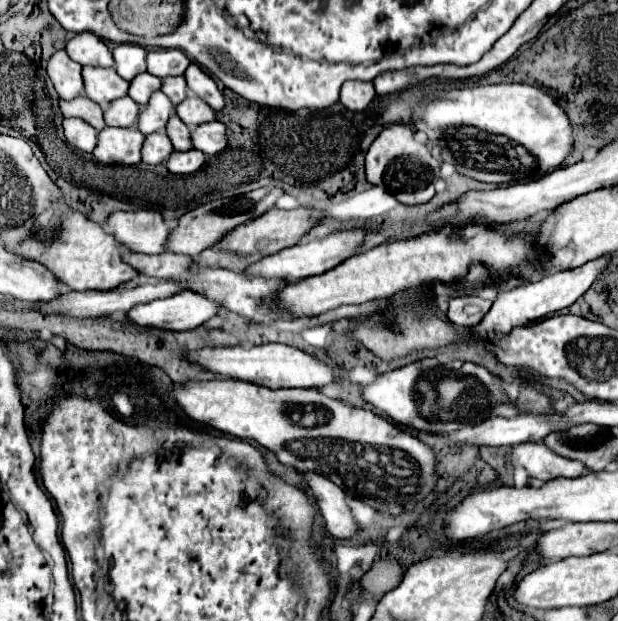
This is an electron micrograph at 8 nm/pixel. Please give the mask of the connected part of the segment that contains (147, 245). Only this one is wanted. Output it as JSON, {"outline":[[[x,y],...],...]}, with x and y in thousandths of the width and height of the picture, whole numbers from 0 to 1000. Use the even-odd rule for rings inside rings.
{"outline":[[[220,338],[184,341],[172,361],[175,374],[214,406],[262,409],[272,406],[272,380],[278,367],[262,354],[259,341]]]}

